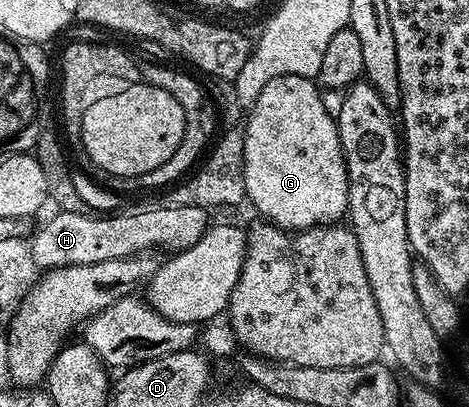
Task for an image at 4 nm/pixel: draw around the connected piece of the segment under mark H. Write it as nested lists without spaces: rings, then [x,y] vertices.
[[[155,204],[152,210],[136,214],[115,214],[112,218],[94,218],[94,213],[55,212],[55,215],[31,234],[29,247],[39,268],[52,270],[77,264],[97,264],[101,260],[128,258],[154,251],[154,246],[168,246],[168,251],[187,250],[206,232],[208,211],[196,206],[165,208]]]

